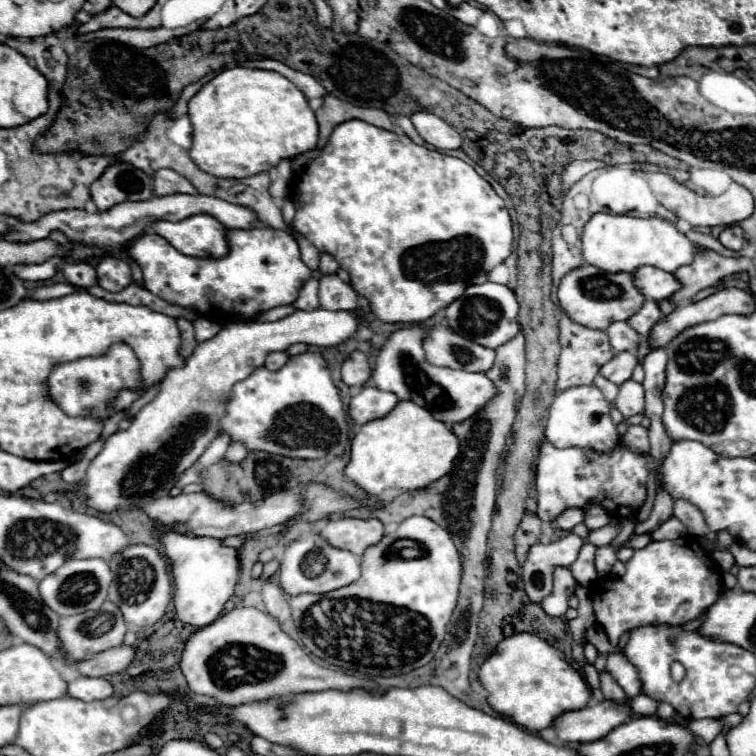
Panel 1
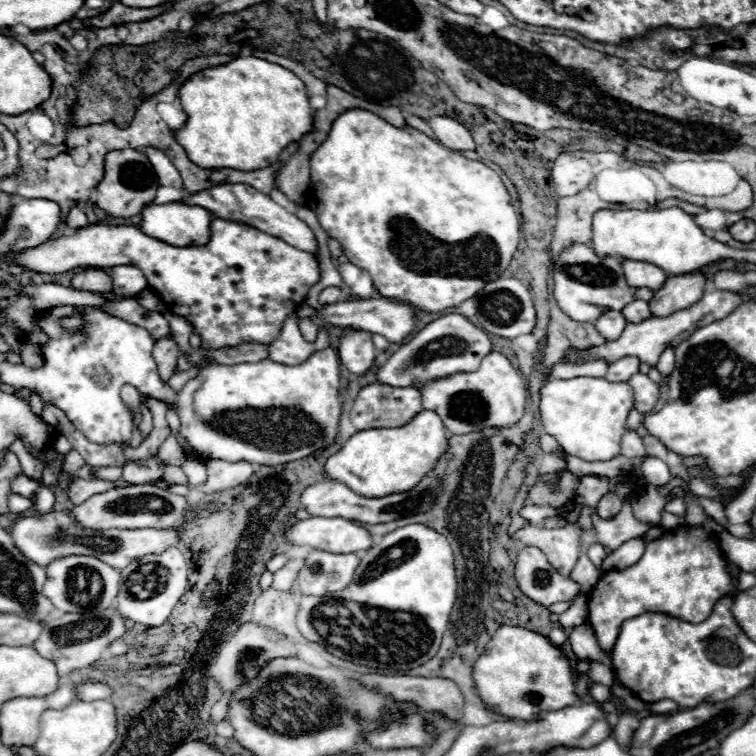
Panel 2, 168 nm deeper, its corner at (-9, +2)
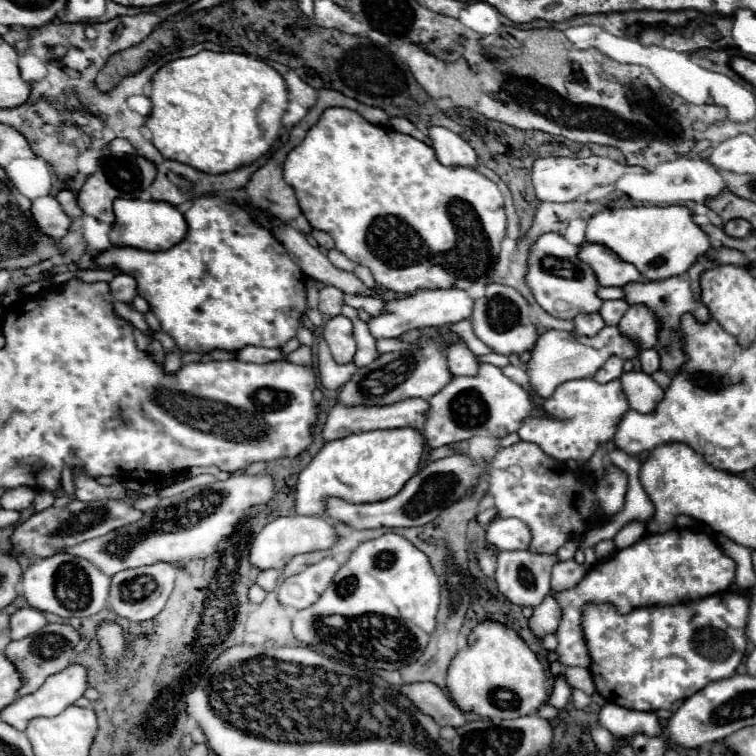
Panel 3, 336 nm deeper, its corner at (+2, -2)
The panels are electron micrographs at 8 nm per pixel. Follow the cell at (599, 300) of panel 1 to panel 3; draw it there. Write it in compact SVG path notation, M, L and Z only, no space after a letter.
M557 233L541 235L527 257L527 287L531 289L535 301L553 317L573 319L579 313L597 313L603 301L597 297L597 277L589 265L579 261L579 247L565 241L565 237Z

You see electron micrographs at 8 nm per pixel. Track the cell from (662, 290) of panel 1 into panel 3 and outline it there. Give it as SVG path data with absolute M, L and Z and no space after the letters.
M583 241L579 245L579 259L593 269L599 285L623 287L625 283L639 281L641 277L633 265L621 261L621 257L617 257L617 253L613 253L605 245L589 245L587 241Z

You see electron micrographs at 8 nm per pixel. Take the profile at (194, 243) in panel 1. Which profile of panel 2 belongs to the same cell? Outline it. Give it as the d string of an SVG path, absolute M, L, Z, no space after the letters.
M150 203L142 209L140 229L146 235L176 247L206 245L210 241L210 221L212 213L204 207L186 203Z

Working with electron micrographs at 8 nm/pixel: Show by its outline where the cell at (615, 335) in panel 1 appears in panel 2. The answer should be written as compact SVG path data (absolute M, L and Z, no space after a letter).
M608 311L608 313L604 313L594 325L596 325L596 329L606 337L606 339L610 339L610 341L614 341L616 337L620 337L620 333L624 331L624 325L626 325L628 321L624 321L624 315L620 313L620 311Z

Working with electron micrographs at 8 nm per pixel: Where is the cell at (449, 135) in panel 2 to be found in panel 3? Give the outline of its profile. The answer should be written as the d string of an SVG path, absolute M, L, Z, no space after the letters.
M429 127L437 159L447 167L477 167L477 153L457 133L445 127Z

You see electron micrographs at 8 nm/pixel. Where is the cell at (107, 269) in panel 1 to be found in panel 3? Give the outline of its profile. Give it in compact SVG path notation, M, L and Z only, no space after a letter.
M127 273L117 275L117 277L109 283L109 287L111 287L113 299L123 301L123 303L131 303L133 297L137 295L137 283L135 283L135 279L133 279L131 275L127 275Z

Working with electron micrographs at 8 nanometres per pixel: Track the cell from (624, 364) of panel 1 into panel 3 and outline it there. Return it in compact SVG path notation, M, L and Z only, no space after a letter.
M613 355L613 357L609 357L609 361L595 373L593 379L595 379L597 383L609 383L609 381L621 377L621 373L623 373L623 359L617 357L617 355Z

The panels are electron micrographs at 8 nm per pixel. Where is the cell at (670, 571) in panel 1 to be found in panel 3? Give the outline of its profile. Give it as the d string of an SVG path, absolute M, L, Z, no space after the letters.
M669 529L665 533L647 533L635 545L615 551L607 561L599 561L573 587L551 595L557 599L563 617L555 637L559 641L555 653L565 667L589 667L589 653L581 633L583 603L613 603L619 613L629 613L635 607L673 605L677 601L695 601L713 593L727 591L735 579L735 561L727 557L715 541L703 531Z

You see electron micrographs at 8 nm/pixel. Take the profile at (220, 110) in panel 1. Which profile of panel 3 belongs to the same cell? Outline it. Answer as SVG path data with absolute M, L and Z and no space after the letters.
M201 51L197 55L165 63L151 79L149 99L153 109L145 119L145 127L151 131L151 141L159 153L167 159L191 165L211 175L235 171L269 151L279 135L281 119L289 105L285 79L273 67L253 55L221 51Z

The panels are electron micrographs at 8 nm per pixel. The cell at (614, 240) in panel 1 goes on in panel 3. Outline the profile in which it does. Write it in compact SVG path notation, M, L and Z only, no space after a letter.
M683 205L603 209L589 219L585 237L589 243L601 243L615 251L623 261L633 263L647 281L683 275L697 261L697 257L711 249L709 237L693 221L693 213Z

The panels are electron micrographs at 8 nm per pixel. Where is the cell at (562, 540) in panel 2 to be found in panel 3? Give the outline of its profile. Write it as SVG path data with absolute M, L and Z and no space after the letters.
M495 517L487 527L487 541L501 551L527 549L531 541L531 533L523 521Z

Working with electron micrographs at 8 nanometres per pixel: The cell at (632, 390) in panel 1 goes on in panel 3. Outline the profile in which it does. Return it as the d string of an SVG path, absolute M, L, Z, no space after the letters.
M643 371L623 373L621 383L631 409L639 413L651 413L663 397L663 389L659 387L659 383Z

